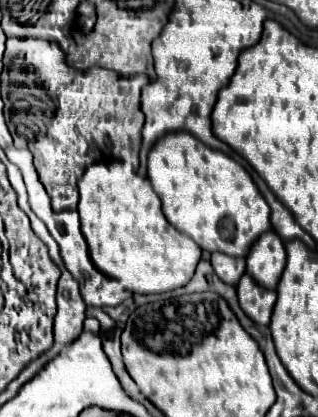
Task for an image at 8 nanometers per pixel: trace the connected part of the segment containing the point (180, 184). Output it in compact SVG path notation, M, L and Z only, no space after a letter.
M173 132L161 136L159 144L151 148L147 156L147 178L153 184L153 190L163 202L165 218L183 234L191 236L203 250L207 252L225 252L229 256L247 256L251 244L267 230L271 230L269 222L269 206L265 198L259 194L255 182L251 180L249 172L223 154L221 150L205 146L201 140L195 140L189 132Z

